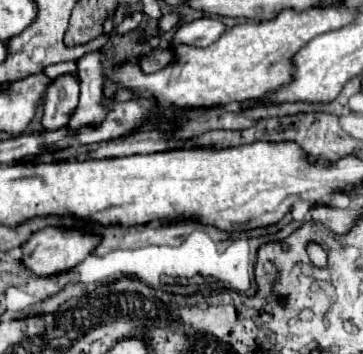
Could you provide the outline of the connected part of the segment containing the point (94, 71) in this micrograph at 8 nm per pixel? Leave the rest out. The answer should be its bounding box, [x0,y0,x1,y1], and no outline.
[68,52,108,126]

